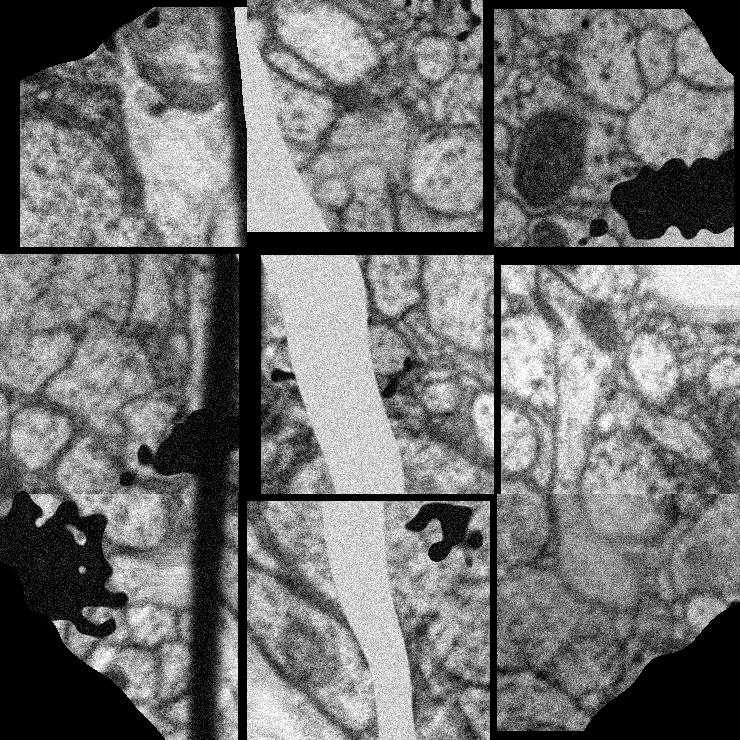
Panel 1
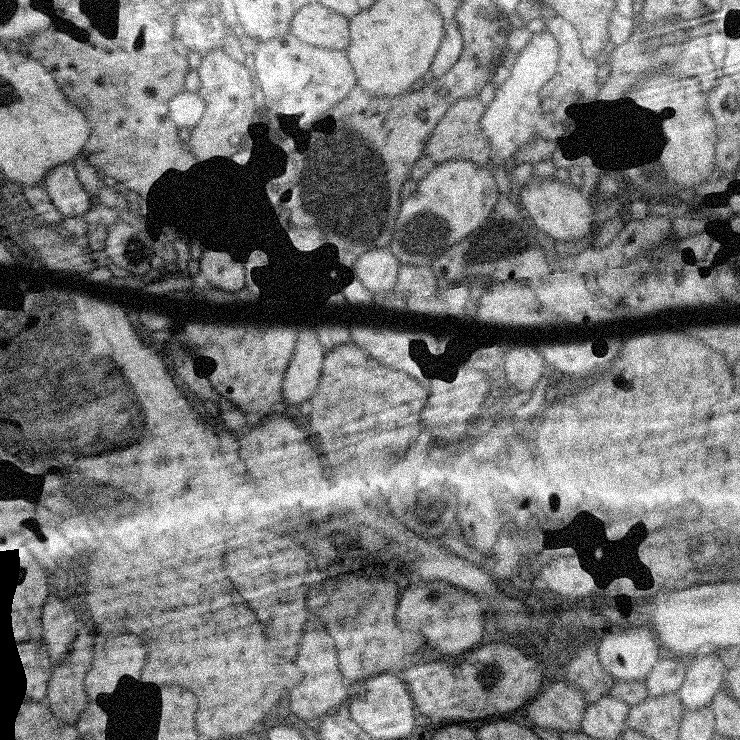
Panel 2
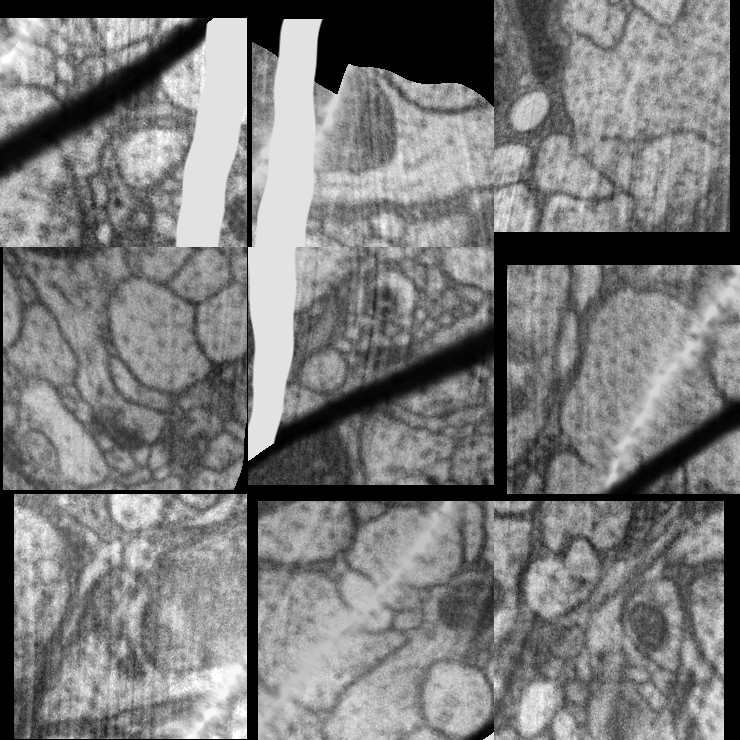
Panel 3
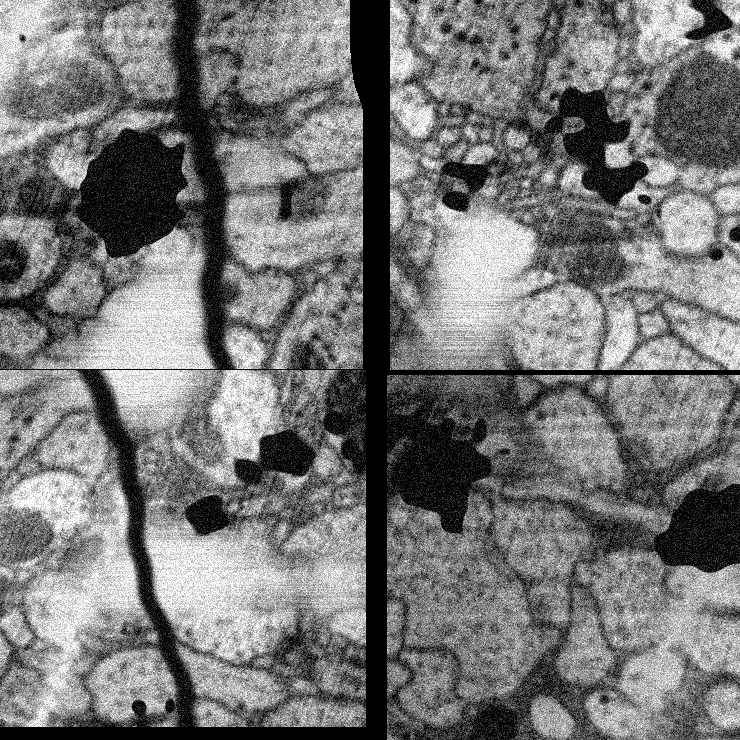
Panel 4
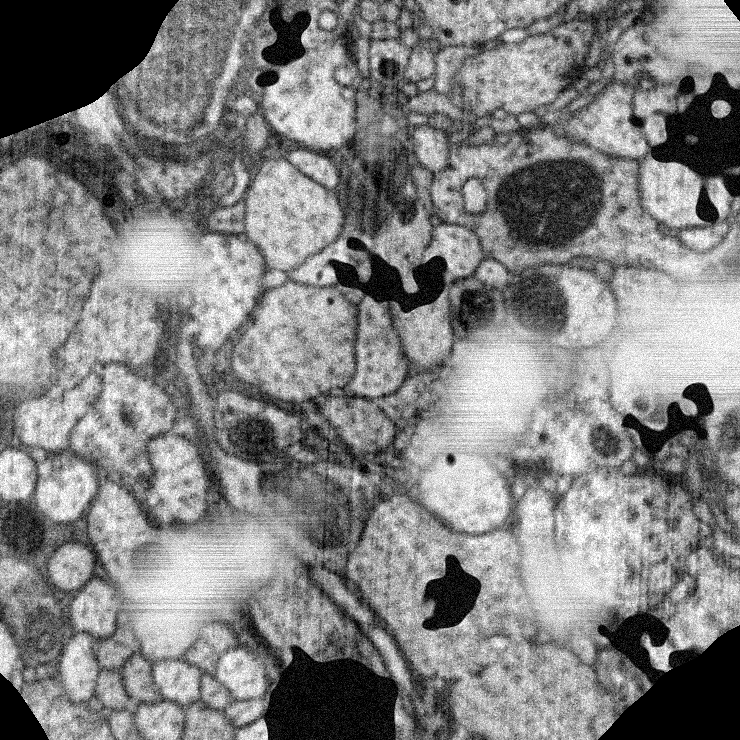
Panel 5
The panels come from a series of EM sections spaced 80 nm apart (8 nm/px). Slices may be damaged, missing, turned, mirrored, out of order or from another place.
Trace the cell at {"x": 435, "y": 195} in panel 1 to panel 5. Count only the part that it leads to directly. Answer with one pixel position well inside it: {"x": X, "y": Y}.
{"x": 455, "y": 252}

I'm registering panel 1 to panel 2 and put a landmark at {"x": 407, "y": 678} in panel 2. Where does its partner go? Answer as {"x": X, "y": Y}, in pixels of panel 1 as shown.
{"x": 83, "y": 437}

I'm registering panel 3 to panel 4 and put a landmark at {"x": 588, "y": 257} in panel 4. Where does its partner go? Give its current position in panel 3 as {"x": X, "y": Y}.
{"x": 471, "y": 600}

